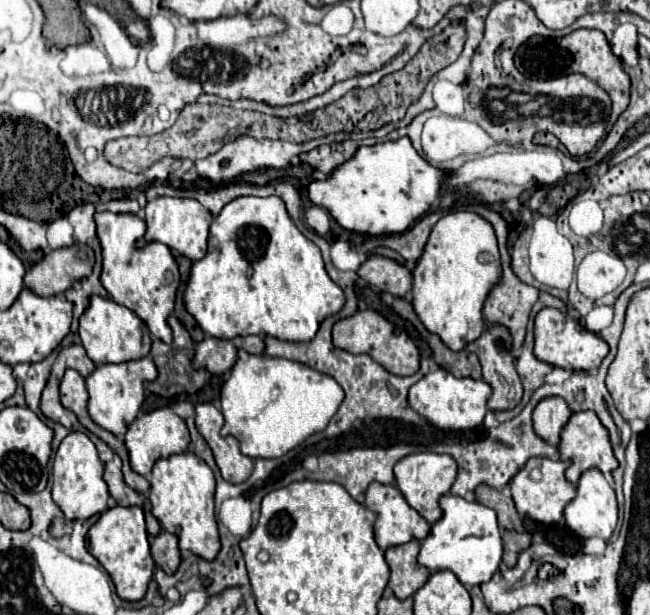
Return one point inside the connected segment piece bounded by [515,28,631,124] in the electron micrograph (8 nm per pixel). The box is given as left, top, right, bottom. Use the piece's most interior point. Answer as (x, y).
(585, 51)

